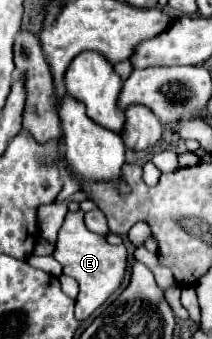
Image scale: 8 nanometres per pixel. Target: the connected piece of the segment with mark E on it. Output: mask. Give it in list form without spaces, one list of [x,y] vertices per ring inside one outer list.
[[[68,212],[62,228],[58,230],[56,252],[54,258],[62,264],[64,274],[72,276],[78,286],[80,294],[76,298],[76,318],[86,320],[100,304],[108,300],[108,296],[120,286],[124,272],[126,272],[126,248],[124,244],[112,246],[108,244],[106,236],[94,234],[84,224],[84,212]]]

